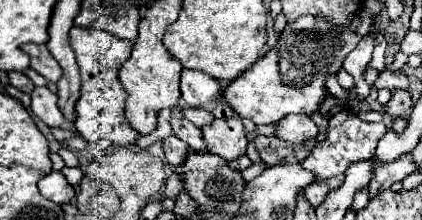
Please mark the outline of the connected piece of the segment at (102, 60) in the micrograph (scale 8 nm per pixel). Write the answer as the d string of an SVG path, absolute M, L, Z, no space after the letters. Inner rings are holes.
M73 26L69 36L71 36L71 48L75 50L75 58L81 70L81 96L75 104L77 108L73 122L79 136L85 138L87 142L99 142L105 138L117 146L135 144L139 132L133 126L129 126L125 118L125 90L117 80L117 72L129 58L133 42L121 40L97 28L81 28L81 26Z

